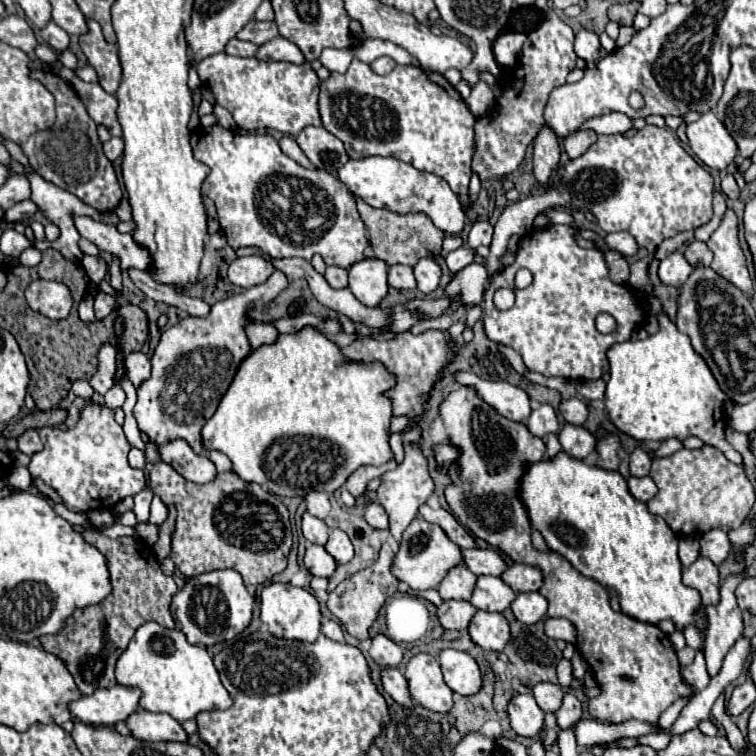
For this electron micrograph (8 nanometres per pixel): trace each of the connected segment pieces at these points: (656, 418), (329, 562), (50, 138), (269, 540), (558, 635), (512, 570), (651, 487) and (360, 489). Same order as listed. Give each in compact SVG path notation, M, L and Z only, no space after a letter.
M665 311L659 312L656 317L659 318L659 331L655 335L649 335L647 339L641 339L641 341L615 343L607 351L611 379L609 379L607 391L605 391L605 407L607 407L607 413L613 421L613 425L637 441L663 441L669 437L683 441L685 437L695 435L701 441L721 449L729 461L741 465L742 456L731 448L725 439L725 429L727 429L725 415L721 417L723 431L719 429L719 425L715 421L715 403L717 403L715 395L717 393L723 395L723 391L719 389L715 377L711 375L711 369L707 367L705 359L691 347L691 341L687 339L687 335L677 331L675 323L669 319L669 315Z
M311 545L305 551L305 567L315 575L315 577L331 577L337 569L335 559L325 551L325 547L321 545Z
M33 71L31 77L39 79L55 95L55 105L57 105L55 125L49 131L41 131L41 133L31 135L29 141L25 141L21 145L23 153L29 157L31 167L45 181L51 181L57 187L73 193L83 203L95 207L99 213L113 211L121 201L121 187L119 187L119 181L117 181L117 175L115 175L111 161L103 155L101 141L97 139L97 125L87 115L83 101L55 73Z
M163 461L153 465L149 473L149 481L151 481L151 489L155 491L155 495L159 495L165 505L175 505L177 509L175 533L171 539L171 559L185 577L195 577L201 573L229 567L229 569L239 571L245 585L251 591L255 591L257 585L271 581L273 575L281 573L287 567L287 557L289 557L291 541L293 541L289 511L279 501L277 495L265 491L261 485L247 483L233 471L217 473L217 477L211 483L197 485L197 483L183 479L171 465Z
M545 619L545 633L551 639L565 639L567 643L575 643L577 641L575 627L567 619Z
M511 563L511 567L501 575L501 579L513 589L513 591L539 591L543 585L543 573L537 567L531 565L519 565Z
M629 477L627 479L627 485L629 485L631 495L635 499L639 499L639 501L649 501L657 493L657 487L655 487L655 483L653 483L651 477L643 477L643 479Z
M395 459L375 468L374 470L368 470L368 466L360 467L357 471L351 474L349 479L347 479L345 487L347 487L347 491L349 491L351 495L359 497L359 495L363 495L363 493L367 491L367 483L369 483L371 479L375 479L375 477L379 477L387 471L394 470L396 467L397 463Z

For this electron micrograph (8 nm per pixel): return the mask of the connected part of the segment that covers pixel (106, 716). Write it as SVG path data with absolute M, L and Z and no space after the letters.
M115 685L111 689L99 689L93 695L83 695L81 699L73 701L71 713L83 723L115 725L137 711L139 699L139 689Z

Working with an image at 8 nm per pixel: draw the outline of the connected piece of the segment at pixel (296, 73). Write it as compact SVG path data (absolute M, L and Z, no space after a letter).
M215 53L197 63L201 81L213 91L217 105L225 107L245 131L277 129L291 137L307 125L319 127L319 77L309 61L295 65L287 61L259 61L255 57L231 57Z

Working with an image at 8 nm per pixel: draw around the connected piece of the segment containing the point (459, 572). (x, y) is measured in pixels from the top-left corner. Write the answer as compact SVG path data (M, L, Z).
M457 565L439 583L439 595L445 601L449 601L449 599L469 601L471 599L471 591L475 589L475 583L477 583L477 575L471 573L465 565Z

